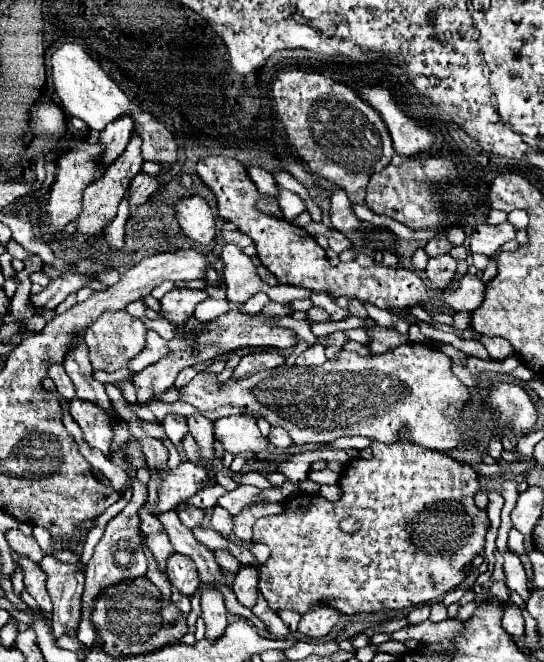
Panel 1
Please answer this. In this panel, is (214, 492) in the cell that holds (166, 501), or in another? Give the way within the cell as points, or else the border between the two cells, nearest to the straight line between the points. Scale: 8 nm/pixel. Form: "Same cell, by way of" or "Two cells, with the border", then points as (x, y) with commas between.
Two cells, with the border (184, 503), (185, 501), (192, 499), (193, 495), (199, 494), (203, 489), (205, 489), (205, 487), (210, 486), (210, 484)

